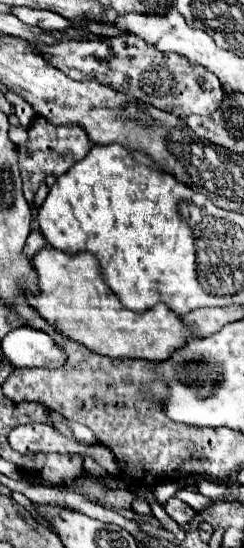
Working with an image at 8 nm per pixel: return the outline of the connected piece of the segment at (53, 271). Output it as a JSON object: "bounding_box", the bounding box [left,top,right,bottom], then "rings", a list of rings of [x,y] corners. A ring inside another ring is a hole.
{"bounding_box":[30,246,202,362],"rings":[[[46,246],[32,258],[32,266],[38,272],[40,296],[32,296],[30,304],[60,334],[70,336],[70,340],[84,344],[92,352],[110,358],[142,358],[162,362],[176,350],[184,348],[188,340],[202,338],[198,336],[198,328],[182,324],[182,318],[162,302],[146,312],[124,308],[118,296],[102,280],[98,260],[92,254],[68,256],[66,252]]]}

